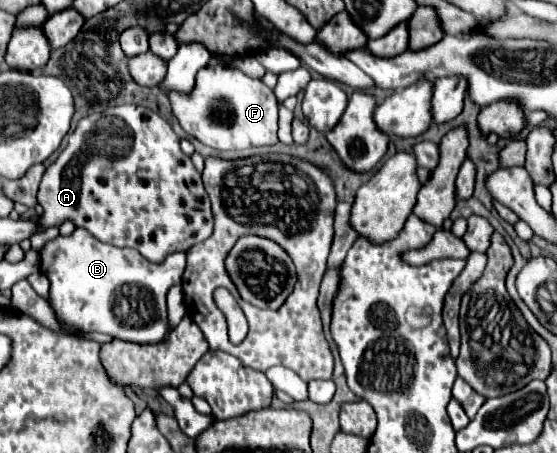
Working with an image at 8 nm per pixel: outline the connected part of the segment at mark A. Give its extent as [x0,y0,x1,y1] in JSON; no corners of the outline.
[37,104,213,262]

